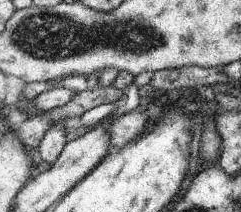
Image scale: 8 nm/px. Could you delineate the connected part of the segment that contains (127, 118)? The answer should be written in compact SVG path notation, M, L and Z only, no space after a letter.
M137 107L127 114L121 114L121 117L117 117L115 121L111 121L109 127L107 127L107 133L109 133L107 152L113 153L121 149L125 143L133 141L139 133L143 133L143 129L149 123L149 118Z

